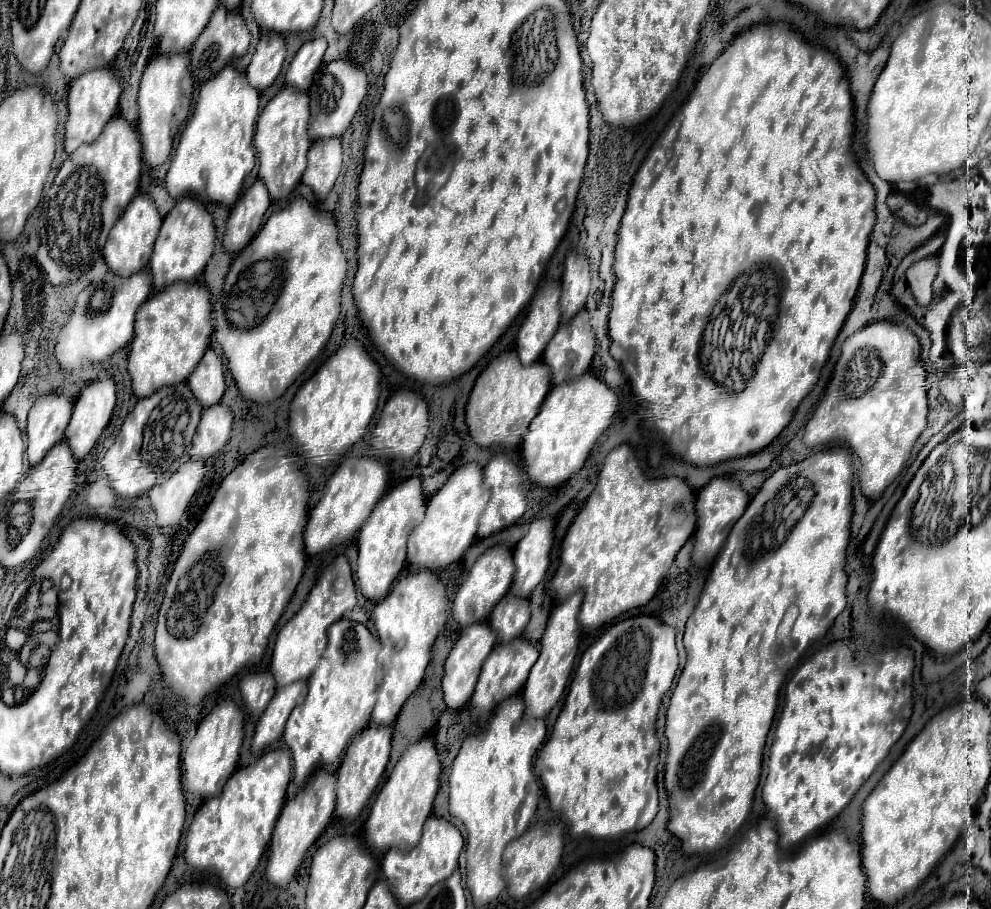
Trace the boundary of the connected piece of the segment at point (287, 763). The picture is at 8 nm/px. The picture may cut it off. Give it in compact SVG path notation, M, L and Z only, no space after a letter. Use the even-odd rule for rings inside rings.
M270 750L258 762L236 770L222 796L206 800L196 812L186 834L186 862L196 870L214 870L232 888L244 886L272 838L290 774L292 758L288 750Z

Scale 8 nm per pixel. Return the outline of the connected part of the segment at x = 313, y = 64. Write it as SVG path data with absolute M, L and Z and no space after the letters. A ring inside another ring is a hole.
M316 38L312 42L302 44L294 60L290 62L290 68L286 72L286 84L296 86L298 90L308 90L314 80L314 72L322 64L322 56L326 52L326 40Z

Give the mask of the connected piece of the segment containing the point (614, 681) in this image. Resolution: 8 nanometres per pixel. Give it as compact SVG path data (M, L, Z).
M636 616L636 618L626 618L626 620L622 620L622 622L616 622L614 626L610 626L586 652L584 652L584 656L582 656L582 660L580 660L580 666L576 668L576 672L574 672L574 676L572 676L572 682L570 682L570 688L568 688L568 696L566 696L566 702L564 702L564 708L562 708L562 712L560 712L560 716L558 716L558 720L556 720L556 724L554 724L554 730L552 730L552 736L548 738L548 742L542 746L542 750L538 752L538 760L536 760L536 770L538 770L538 774L540 774L540 780L542 780L542 784L544 784L544 788L546 788L546 796L548 796L548 802L550 802L550 808L554 810L557 814L557 820L562 822L568 830L570 830L571 837L573 836L574 840L580 840L583 837L583 844L587 840L584 839L586 836L590 836L590 838L606 838L606 836L620 836L620 834L626 834L626 832L638 832L638 830L642 830L642 828L646 828L652 820L654 820L654 816L656 816L656 812L658 812L658 788L656 788L656 764L658 764L658 750L660 750L660 742L658 742L658 738L656 738L656 716L658 716L658 710L660 710L660 702L662 702L662 696L668 692L668 688L672 686L672 680L674 680L674 676L676 676L676 670L678 670L678 650L676 650L676 642L674 642L674 628L672 626L668 626L668 624L664 624L664 622L658 622L656 618L652 618L652 616Z

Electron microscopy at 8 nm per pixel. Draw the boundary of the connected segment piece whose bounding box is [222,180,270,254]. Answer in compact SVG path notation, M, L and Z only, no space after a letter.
M256 180L242 194L242 198L236 202L236 206L228 216L222 244L230 254L238 254L256 236L268 206L270 206L270 194L264 182Z

